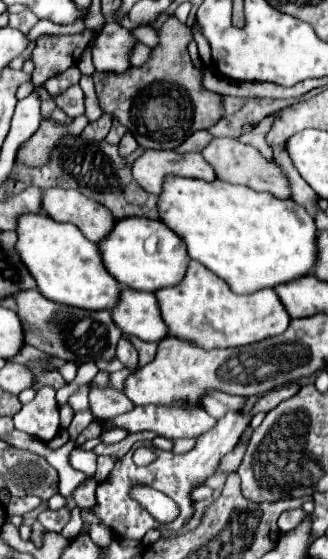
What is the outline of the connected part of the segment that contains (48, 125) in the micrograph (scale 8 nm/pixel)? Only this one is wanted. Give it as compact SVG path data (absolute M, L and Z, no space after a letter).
M82 114L74 118L72 124L56 124L52 120L42 120L36 134L26 140L18 150L18 160L24 164L44 164L48 160L50 148L54 148L66 134L80 134L88 124L88 118Z

